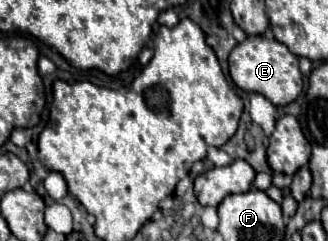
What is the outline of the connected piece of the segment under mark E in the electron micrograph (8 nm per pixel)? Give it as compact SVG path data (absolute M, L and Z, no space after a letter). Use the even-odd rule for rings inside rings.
M249 35L243 43L235 45L229 55L229 75L239 89L247 93L261 93L273 105L289 105L303 89L303 77L299 71L297 55L293 55L277 39L267 39L263 35Z

